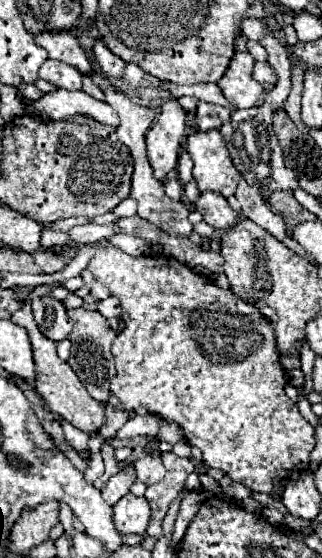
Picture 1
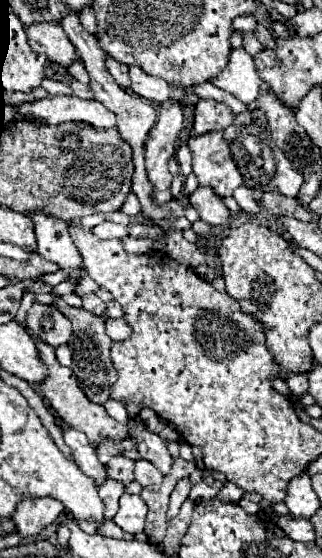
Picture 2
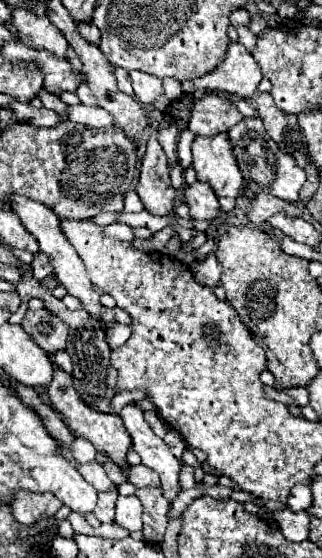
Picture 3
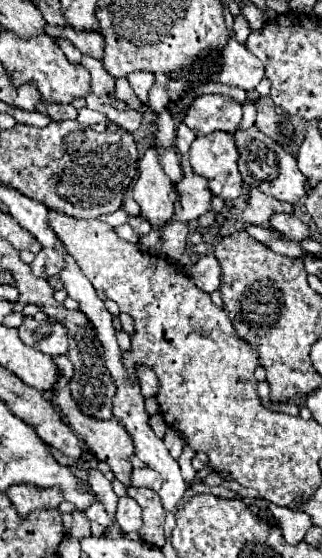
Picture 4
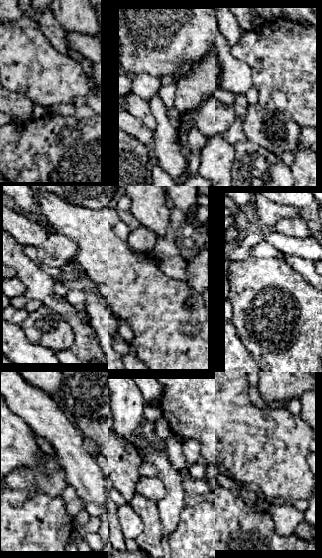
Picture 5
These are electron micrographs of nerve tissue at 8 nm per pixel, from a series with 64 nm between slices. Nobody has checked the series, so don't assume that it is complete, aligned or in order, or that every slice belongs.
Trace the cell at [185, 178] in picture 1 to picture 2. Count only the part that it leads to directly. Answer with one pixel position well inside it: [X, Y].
[185, 160]

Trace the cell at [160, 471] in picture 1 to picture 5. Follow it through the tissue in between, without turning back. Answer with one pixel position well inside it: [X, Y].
[151, 488]

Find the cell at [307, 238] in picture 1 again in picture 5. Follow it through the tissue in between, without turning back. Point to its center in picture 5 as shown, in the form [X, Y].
[292, 227]

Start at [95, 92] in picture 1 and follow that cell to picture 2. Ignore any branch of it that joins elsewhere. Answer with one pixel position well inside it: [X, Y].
[78, 69]

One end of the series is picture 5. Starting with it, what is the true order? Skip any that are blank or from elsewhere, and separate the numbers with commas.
5, 4, 3, 2, 1

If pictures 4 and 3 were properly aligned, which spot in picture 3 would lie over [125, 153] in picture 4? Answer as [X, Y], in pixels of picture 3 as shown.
[125, 153]

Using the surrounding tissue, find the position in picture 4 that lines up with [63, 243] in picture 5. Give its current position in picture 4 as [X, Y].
[60, 253]

